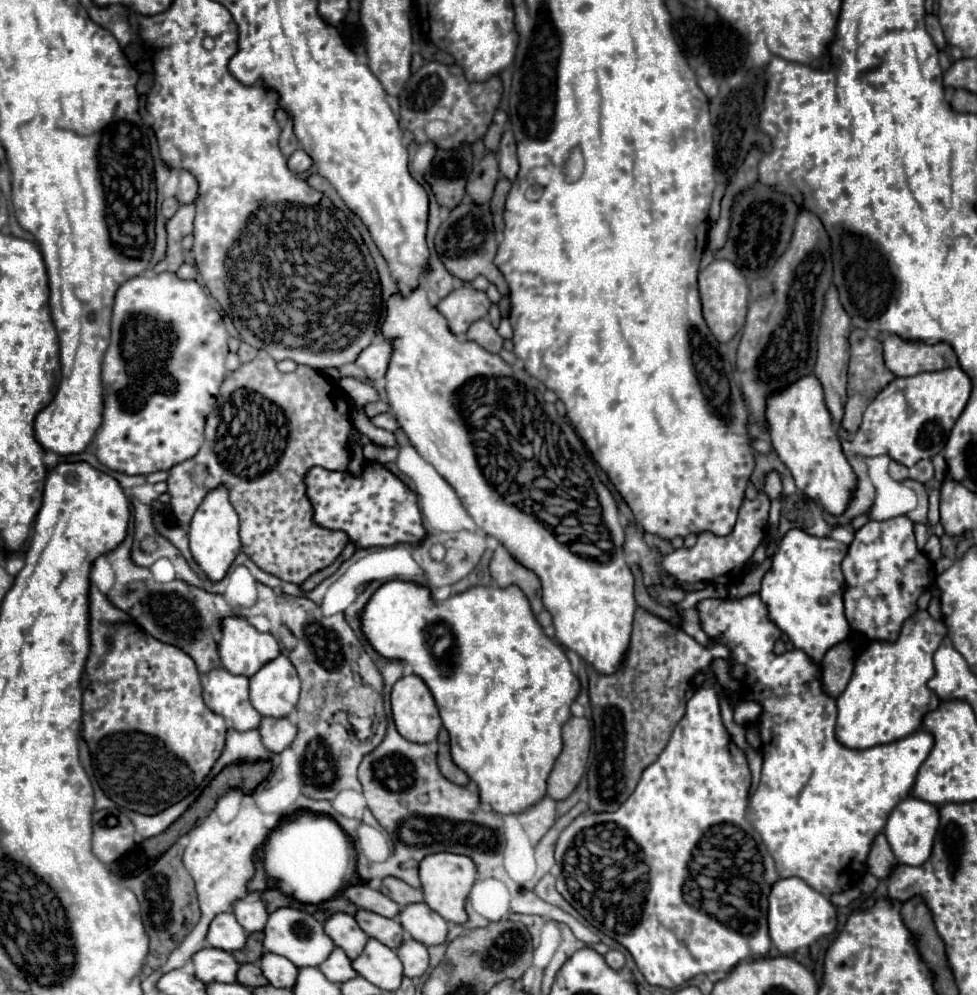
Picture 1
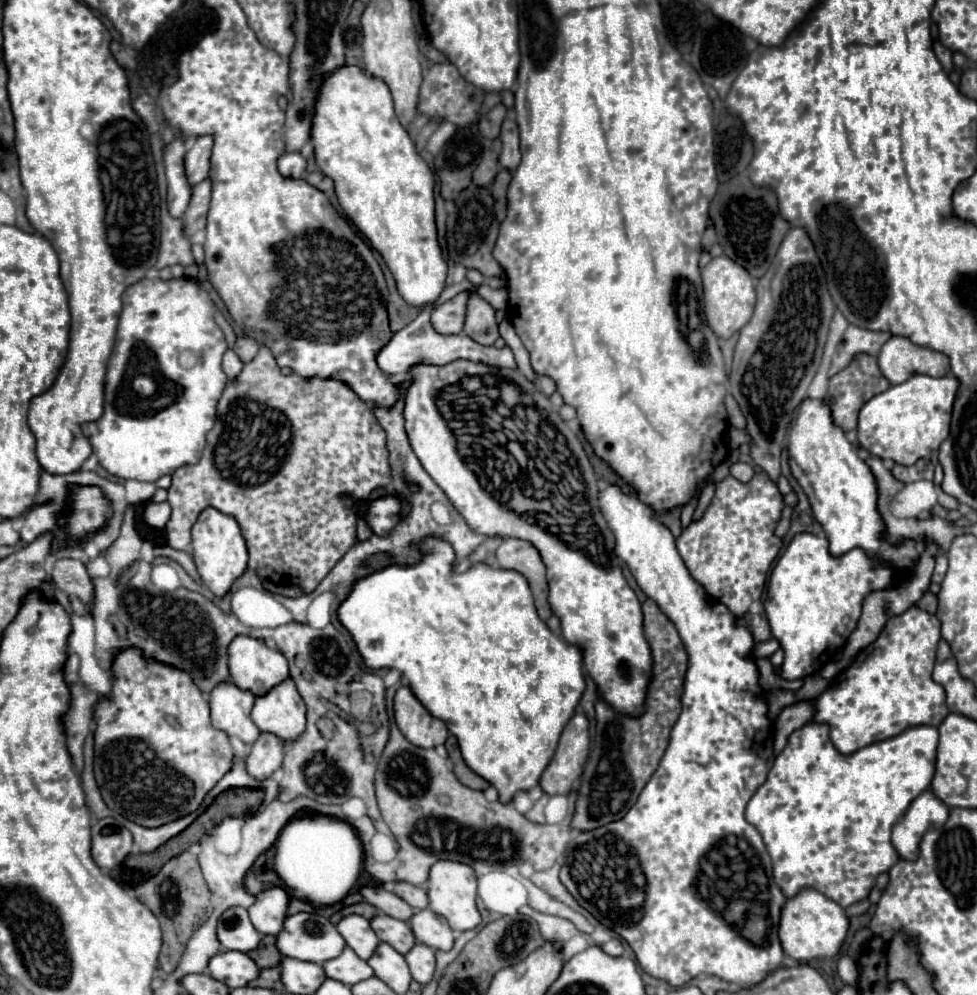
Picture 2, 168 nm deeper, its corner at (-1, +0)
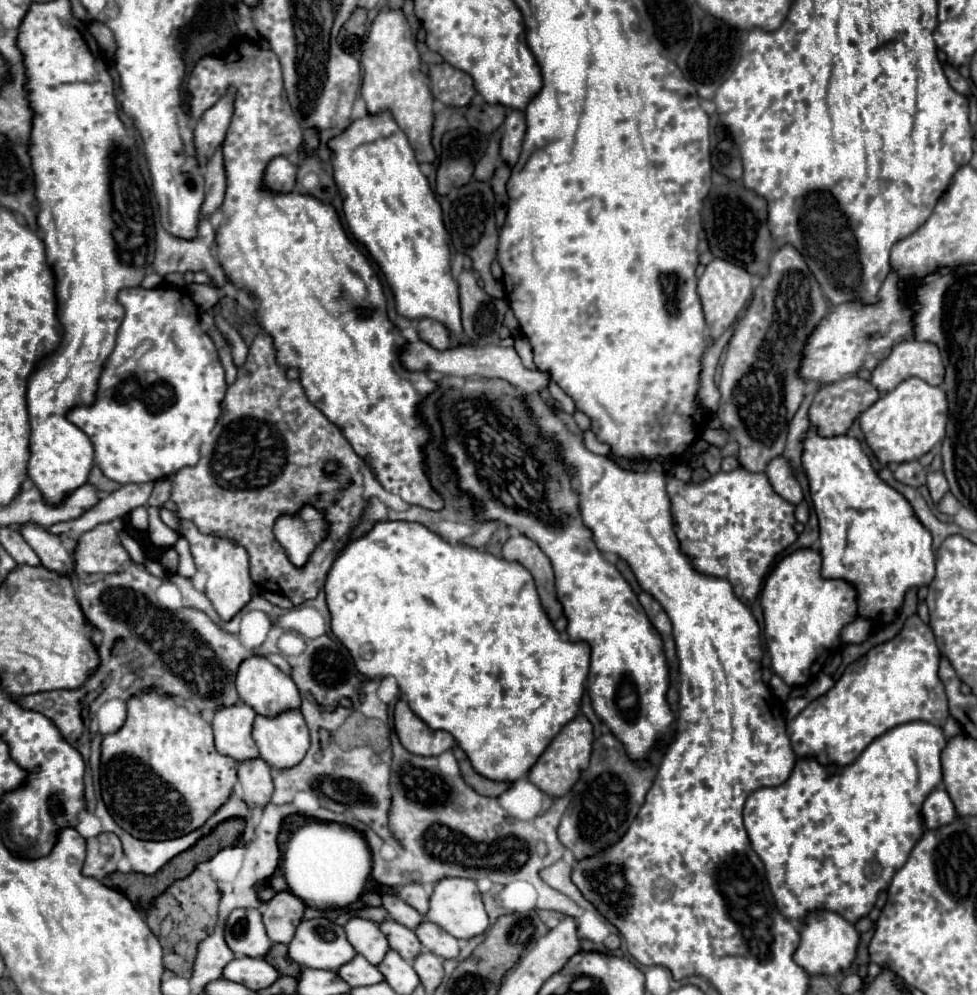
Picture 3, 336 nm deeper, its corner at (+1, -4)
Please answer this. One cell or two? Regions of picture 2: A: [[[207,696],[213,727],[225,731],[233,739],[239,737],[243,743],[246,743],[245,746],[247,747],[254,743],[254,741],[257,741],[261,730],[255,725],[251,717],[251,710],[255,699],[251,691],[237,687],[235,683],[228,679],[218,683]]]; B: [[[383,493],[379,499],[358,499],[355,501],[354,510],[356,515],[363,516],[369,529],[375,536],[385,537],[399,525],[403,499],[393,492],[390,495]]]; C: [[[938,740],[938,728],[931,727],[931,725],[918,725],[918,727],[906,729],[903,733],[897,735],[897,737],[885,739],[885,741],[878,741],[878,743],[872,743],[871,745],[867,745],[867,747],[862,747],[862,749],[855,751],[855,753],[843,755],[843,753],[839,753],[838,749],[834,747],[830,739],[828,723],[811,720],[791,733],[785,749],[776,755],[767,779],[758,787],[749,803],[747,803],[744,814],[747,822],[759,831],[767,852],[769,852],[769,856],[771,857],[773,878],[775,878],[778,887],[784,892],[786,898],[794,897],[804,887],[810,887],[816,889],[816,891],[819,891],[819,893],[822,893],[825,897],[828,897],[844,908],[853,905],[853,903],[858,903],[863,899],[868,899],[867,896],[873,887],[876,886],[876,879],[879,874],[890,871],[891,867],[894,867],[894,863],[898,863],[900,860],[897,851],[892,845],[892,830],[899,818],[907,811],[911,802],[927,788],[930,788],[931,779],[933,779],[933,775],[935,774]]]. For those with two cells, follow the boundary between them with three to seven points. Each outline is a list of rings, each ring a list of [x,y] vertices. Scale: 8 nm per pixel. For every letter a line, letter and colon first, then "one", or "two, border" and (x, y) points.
A: one
B: one
C: one

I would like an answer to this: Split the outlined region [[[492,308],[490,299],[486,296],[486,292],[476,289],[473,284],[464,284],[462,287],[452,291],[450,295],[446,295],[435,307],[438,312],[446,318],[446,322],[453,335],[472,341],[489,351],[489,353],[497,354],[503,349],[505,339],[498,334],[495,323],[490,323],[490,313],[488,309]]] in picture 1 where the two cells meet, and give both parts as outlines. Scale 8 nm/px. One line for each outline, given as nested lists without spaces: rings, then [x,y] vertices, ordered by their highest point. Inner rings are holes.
[[[472,283],[452,291],[435,307],[446,318],[452,334],[462,338],[474,321],[490,317],[490,308],[493,309],[493,305],[486,292],[476,289]]]
[[[482,317],[474,321],[466,331],[464,339],[480,345],[489,353],[497,354],[503,349],[505,339],[498,334],[495,323],[492,327],[490,320],[490,317]]]

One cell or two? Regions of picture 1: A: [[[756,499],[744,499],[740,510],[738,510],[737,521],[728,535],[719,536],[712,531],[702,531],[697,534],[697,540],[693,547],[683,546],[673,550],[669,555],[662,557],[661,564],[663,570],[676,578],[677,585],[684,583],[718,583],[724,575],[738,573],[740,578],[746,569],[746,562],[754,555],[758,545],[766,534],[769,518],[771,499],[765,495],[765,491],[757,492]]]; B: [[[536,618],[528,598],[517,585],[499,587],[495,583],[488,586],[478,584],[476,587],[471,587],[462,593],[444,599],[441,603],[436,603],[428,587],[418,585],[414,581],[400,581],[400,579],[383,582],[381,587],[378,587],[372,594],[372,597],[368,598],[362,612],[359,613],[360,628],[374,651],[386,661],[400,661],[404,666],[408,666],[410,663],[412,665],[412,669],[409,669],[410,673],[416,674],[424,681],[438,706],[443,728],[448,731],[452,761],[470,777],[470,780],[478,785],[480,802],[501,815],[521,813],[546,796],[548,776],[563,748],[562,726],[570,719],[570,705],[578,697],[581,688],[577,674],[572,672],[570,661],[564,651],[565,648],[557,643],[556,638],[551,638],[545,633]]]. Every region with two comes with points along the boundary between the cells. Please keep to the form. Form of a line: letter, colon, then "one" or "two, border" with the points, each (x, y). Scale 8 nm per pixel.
A: one
B: one

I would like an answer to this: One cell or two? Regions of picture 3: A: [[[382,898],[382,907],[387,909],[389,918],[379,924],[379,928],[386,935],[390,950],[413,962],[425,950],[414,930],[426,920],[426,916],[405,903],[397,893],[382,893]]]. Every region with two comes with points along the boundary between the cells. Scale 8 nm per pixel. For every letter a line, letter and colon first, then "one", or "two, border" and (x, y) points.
A: two, border (389, 918), (402, 924), (414, 929)

